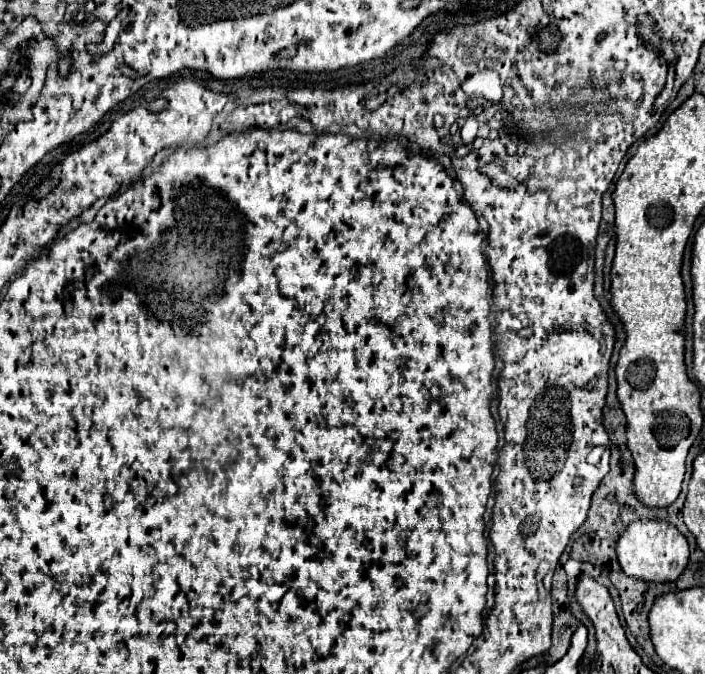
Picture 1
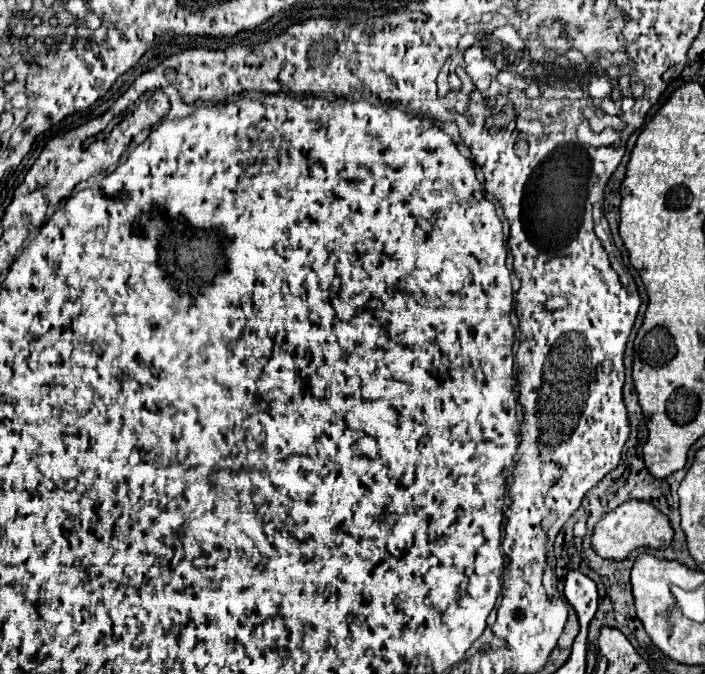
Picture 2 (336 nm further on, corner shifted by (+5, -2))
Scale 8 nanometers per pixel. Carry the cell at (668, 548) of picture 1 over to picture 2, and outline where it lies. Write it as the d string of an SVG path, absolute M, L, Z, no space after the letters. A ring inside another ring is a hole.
M630 500L616 510L602 516L602 520L594 526L592 534L592 548L598 556L608 560L626 560L628 554L632 554L638 548L668 548L672 542L674 530L670 526L668 516L664 516L660 510L656 510L648 502Z

